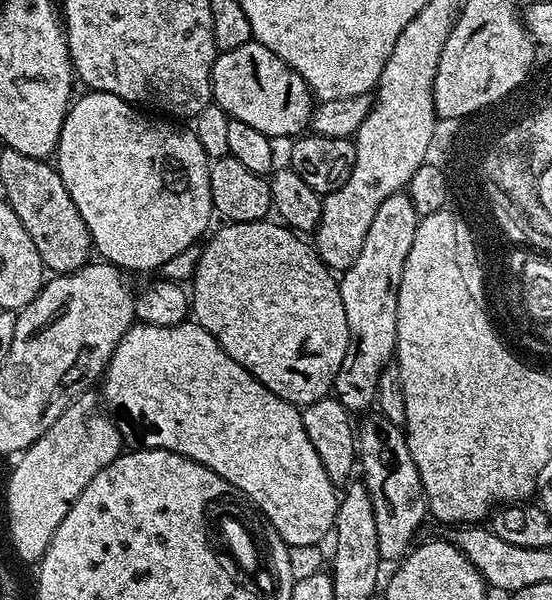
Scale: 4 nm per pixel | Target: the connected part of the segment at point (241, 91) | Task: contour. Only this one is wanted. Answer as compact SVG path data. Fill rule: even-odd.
M253 39L244 43L244 47L221 51L215 56L210 92L213 104L229 113L233 120L248 123L248 127L256 127L256 131L271 139L297 138L310 124L312 94L306 81L268 51L268 47Z

